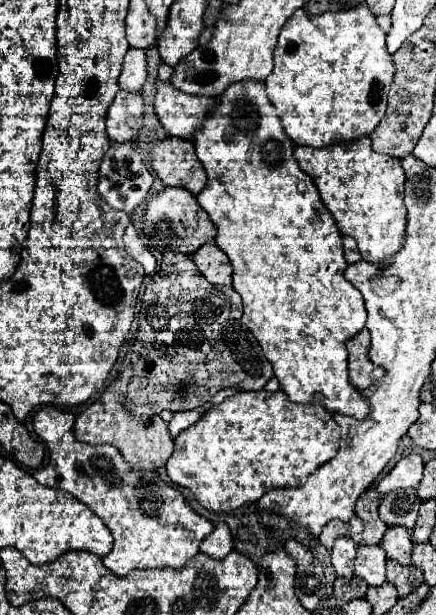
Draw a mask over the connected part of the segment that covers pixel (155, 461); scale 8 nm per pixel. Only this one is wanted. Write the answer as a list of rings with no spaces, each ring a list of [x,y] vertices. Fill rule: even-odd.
[[[124,369],[116,381],[108,385],[108,389],[102,393],[102,397],[92,403],[86,411],[82,411],[76,417],[74,423],[74,437],[78,441],[90,443],[90,445],[114,445],[122,457],[130,463],[132,471],[156,471],[160,465],[164,465],[172,451],[174,441],[168,433],[168,425],[160,419],[160,415],[136,415],[132,409],[128,409],[128,383],[134,373],[130,369]]]

